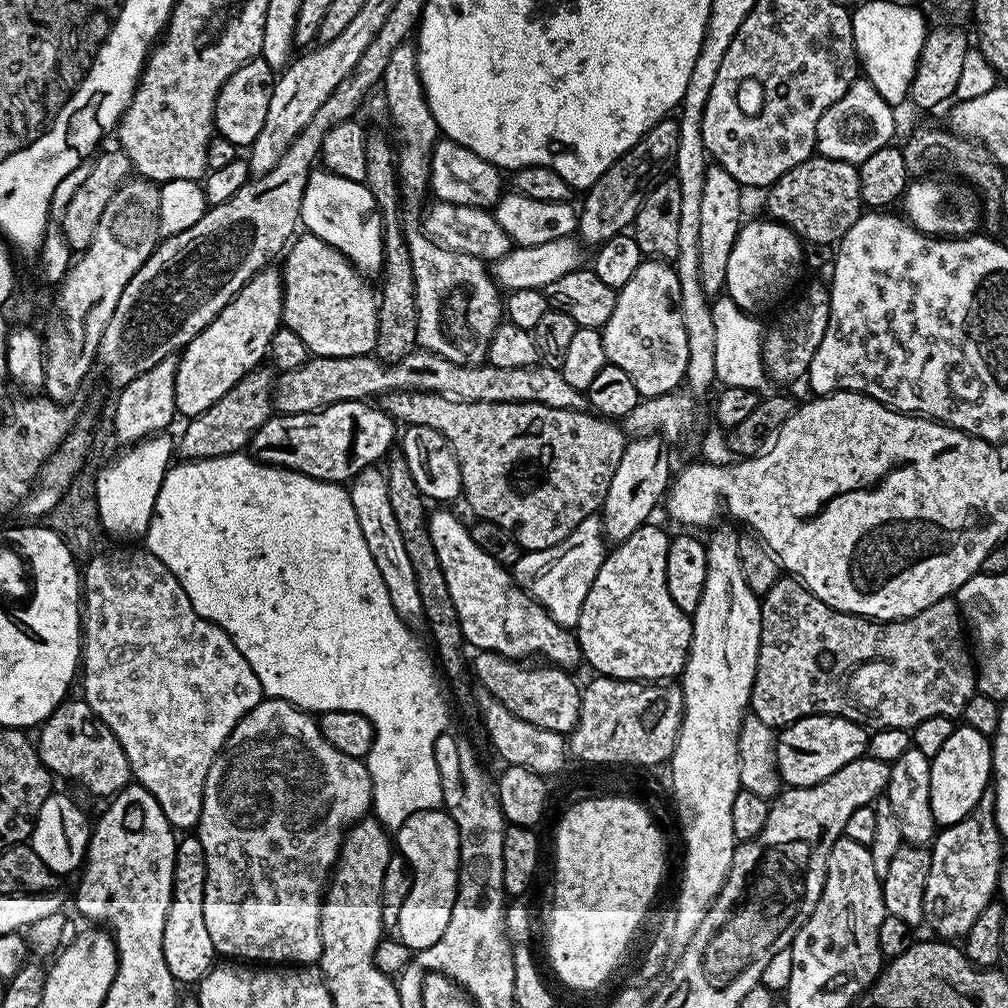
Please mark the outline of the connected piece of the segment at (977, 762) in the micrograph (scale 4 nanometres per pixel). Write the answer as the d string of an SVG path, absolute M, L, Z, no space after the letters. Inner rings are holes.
M957 726L942 750L930 758L930 810L937 825L962 822L976 809L984 792L989 791L992 774L992 742L978 730Z

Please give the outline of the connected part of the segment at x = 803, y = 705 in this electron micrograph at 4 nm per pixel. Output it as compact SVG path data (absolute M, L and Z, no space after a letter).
M780 578L762 596L760 602L760 649L758 650L758 662L756 663L756 677L752 687L750 712L773 730L787 728L789 724L817 714L821 716L841 716L847 720L858 722L869 730L878 728L906 728L911 730L915 728L918 722L922 722L926 718L934 718L935 716L963 717L966 702L970 702L970 698L977 695L974 656L970 651L969 641L968 644L964 641L964 632L966 636L960 606L952 598L934 602L930 606L926 606L926 610L908 616L904 620L885 620L881 622L879 620L870 620L866 616L855 616L849 612L835 612L830 606L826 606L826 602L822 602L822 598L818 598L809 588L805 588L799 580Z

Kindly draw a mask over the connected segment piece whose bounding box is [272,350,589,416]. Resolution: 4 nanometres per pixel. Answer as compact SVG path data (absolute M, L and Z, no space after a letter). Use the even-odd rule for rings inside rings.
M415 350L397 364L384 364L372 354L350 358L312 356L302 367L277 375L272 398L275 411L289 416L317 412L338 402L368 402L383 392L394 390L433 392L458 402L541 404L547 408L561 408L571 412L583 412L589 407L585 393L574 390L574 386L562 378L559 368L549 368L543 362L537 362L530 368L507 368L487 362L476 365L455 364L436 353L423 350Z

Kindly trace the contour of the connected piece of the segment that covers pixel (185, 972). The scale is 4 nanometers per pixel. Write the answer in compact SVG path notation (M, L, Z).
M188 834L176 845L174 854L174 882L172 901L166 914L166 930L162 930L162 954L170 974L181 985L199 985L204 975L217 963L218 953L210 934L206 931L206 914L202 914L202 902L206 894L206 850L199 835Z

